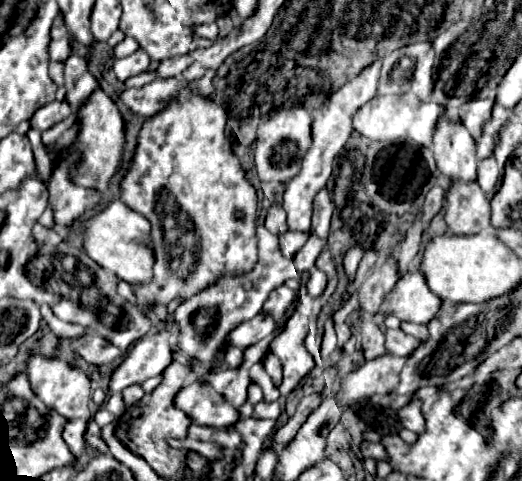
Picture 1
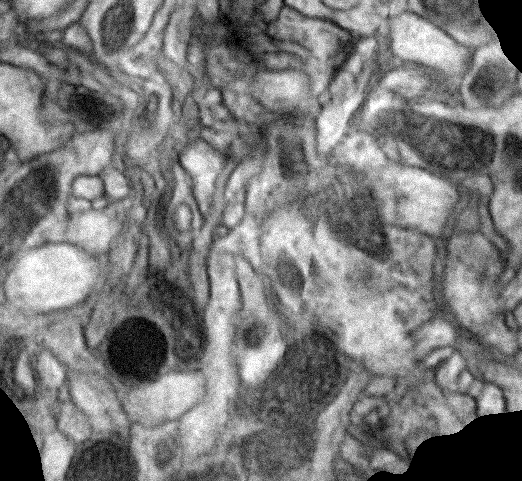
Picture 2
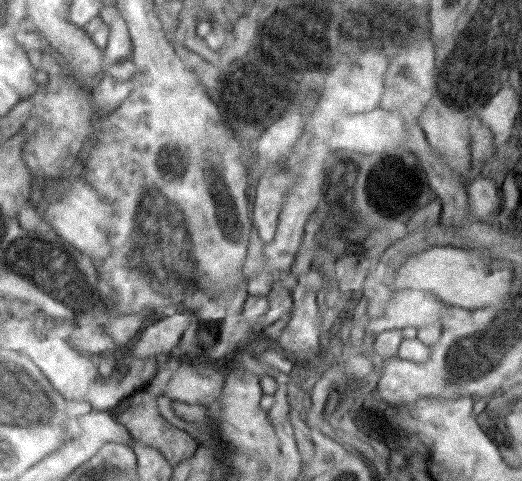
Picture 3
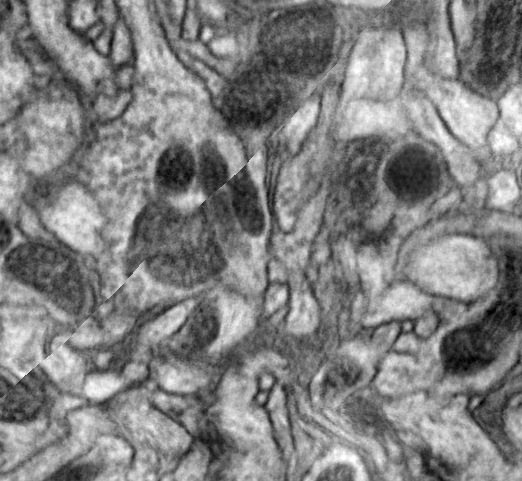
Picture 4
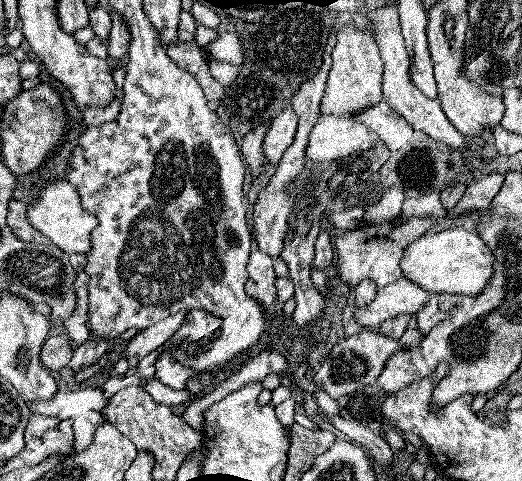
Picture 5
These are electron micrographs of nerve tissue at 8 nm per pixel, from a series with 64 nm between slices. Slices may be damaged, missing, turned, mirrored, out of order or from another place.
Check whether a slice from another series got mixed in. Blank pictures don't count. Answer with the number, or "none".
none

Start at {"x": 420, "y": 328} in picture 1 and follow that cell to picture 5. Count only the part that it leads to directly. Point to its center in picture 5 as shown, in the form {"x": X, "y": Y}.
{"x": 429, "y": 316}

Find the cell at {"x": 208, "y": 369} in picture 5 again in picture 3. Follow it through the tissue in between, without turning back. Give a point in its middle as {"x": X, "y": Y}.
{"x": 220, "y": 324}

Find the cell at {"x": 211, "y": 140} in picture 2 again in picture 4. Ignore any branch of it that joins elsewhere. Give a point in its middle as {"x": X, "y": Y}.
{"x": 263, "y": 361}

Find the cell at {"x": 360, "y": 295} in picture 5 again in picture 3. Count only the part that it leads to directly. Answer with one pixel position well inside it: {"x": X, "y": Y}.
{"x": 360, "y": 326}

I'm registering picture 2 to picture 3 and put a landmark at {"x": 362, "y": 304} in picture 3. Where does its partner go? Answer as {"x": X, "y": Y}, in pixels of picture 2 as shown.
{"x": 153, "y": 216}

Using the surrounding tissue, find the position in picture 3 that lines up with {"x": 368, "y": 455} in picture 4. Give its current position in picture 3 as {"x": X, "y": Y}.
{"x": 372, "y": 462}

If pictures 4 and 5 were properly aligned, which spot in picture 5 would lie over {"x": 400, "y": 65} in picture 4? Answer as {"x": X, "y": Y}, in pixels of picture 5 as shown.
{"x": 378, "y": 85}

